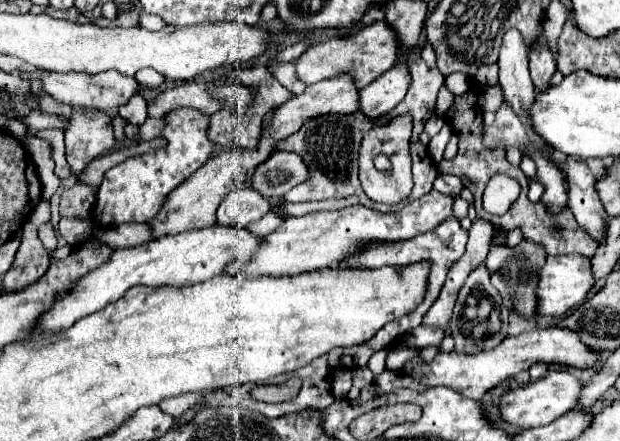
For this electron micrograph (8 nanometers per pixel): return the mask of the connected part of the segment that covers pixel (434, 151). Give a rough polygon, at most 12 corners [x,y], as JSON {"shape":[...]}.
{"shape":[[450,122],[430,140],[434,162],[442,160],[442,152],[448,144],[452,132]]}

